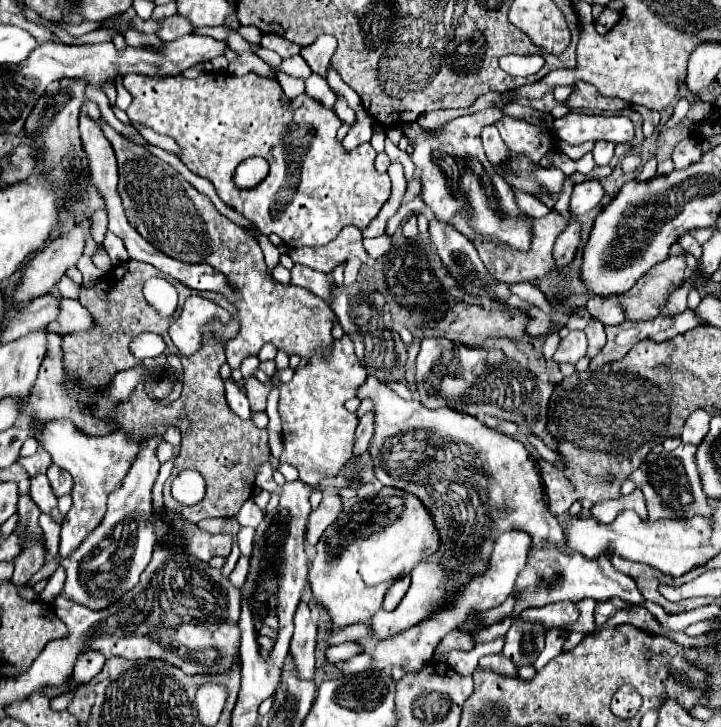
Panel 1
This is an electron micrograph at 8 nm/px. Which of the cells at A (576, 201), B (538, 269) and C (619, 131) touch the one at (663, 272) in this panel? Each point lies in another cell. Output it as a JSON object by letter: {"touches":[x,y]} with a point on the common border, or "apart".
{"A":"apart","B":"apart","C":"apart"}

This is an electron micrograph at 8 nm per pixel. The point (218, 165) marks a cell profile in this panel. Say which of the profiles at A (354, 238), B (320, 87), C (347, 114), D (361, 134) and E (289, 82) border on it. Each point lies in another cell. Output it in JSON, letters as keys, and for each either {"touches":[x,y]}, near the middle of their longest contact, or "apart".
{"A":{"touches":[330,241]},"B":{"touches":[318,100]},"C":{"touches":[337,115]},"D":{"touches":[354,147]},"E":{"touches":[281,88]}}

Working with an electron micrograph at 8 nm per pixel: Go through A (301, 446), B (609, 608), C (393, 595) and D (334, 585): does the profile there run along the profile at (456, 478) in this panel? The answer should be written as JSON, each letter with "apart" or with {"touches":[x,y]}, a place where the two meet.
{"A":{"touches":[360,385]},"B":{"touches":[617,597]},"C":{"touches":[401,598]},"D":{"touches":[427,513]}}

